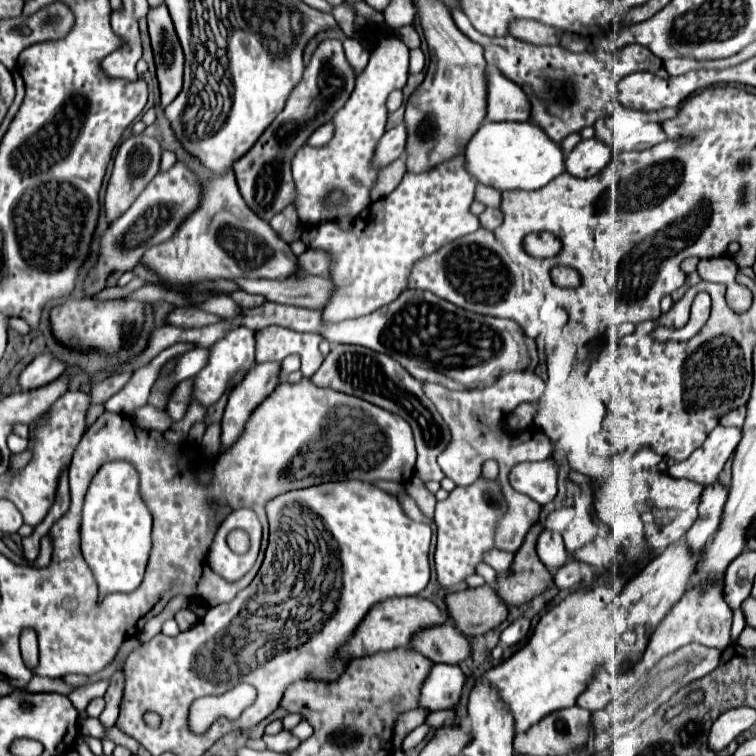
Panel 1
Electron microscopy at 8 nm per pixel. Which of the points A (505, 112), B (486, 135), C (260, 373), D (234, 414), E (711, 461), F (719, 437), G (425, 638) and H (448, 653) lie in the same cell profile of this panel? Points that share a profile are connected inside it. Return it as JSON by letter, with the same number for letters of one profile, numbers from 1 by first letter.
{"A":1,"B":2,"C":3,"D":3,"E":4,"F":4,"G":5,"H":5}

